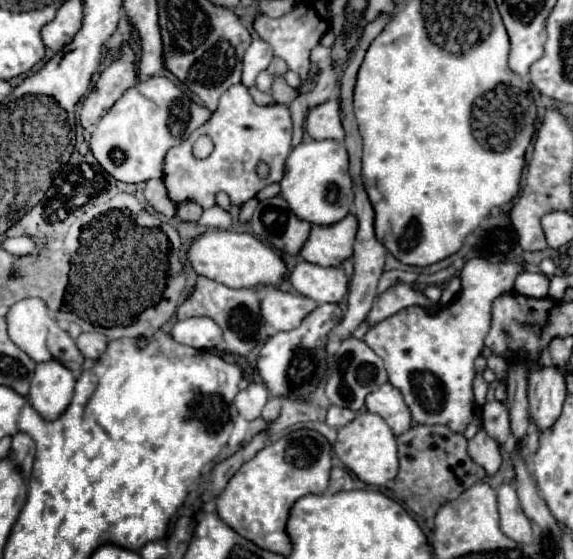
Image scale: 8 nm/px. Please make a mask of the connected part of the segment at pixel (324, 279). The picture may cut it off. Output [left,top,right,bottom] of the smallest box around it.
[288,260,348,304]

